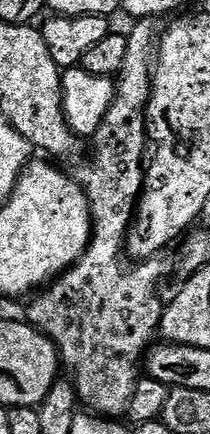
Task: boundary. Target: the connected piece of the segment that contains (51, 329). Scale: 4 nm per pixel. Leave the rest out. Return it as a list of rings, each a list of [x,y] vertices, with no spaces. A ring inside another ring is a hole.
[[[141,19],[135,24],[136,28],[133,31],[127,32],[128,44],[126,45],[126,61],[122,61],[122,69],[118,78],[115,80],[116,96],[110,105],[110,109],[106,109],[106,117],[102,117],[102,125],[94,136],[96,148],[92,151],[92,159],[88,159],[81,165],[77,171],[74,171],[74,178],[77,183],[84,189],[85,195],[88,197],[88,204],[92,210],[92,239],[88,243],[88,248],[85,249],[84,255],[72,267],[68,268],[63,275],[52,280],[43,289],[35,292],[31,296],[30,302],[32,304],[28,307],[28,315],[26,315],[27,322],[31,323],[33,327],[37,327],[46,338],[52,340],[56,344],[56,349],[60,353],[60,362],[65,368],[68,367],[72,370],[70,382],[76,387],[76,395],[79,402],[87,408],[89,412],[95,413],[100,417],[120,417],[125,414],[130,405],[130,401],[136,392],[136,385],[142,378],[142,360],[147,356],[149,347],[153,346],[154,340],[157,338],[160,330],[160,322],[164,316],[164,308],[166,306],[165,300],[160,300],[160,282],[164,279],[164,267],[160,264],[159,258],[150,259],[147,261],[137,262],[136,267],[127,267],[124,264],[126,260],[126,240],[128,237],[128,229],[132,226],[132,220],[136,214],[136,204],[140,202],[140,195],[144,192],[144,177],[146,174],[146,155],[144,159],[144,150],[149,150],[150,142],[148,138],[147,129],[147,105],[151,99],[152,81],[154,72],[154,60],[158,55],[158,48],[160,46],[162,27],[156,19]]]

